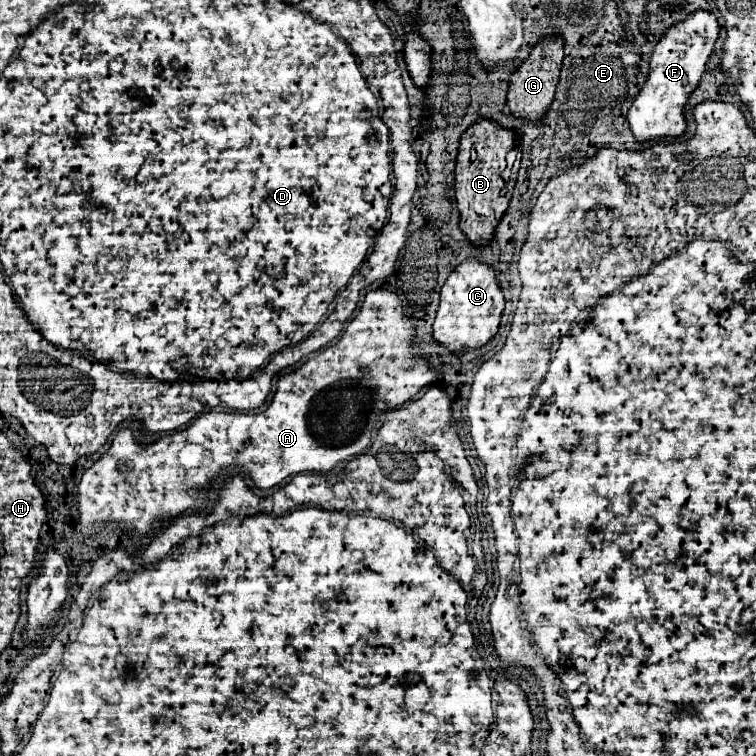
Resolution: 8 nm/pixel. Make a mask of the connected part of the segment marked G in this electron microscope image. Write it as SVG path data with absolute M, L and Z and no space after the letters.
M552 37L552 39L542 39L532 51L530 57L520 65L518 71L512 73L510 77L510 89L508 89L508 109L514 117L520 117L524 121L540 123L548 111L548 107L554 101L556 85L560 79L560 67L562 67L562 53L564 41L562 37Z

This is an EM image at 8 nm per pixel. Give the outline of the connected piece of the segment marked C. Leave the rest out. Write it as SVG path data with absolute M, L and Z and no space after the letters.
M466 259L454 269L454 273L446 279L442 287L440 307L436 313L432 335L450 353L484 347L496 335L502 311L504 311L504 297L494 271L476 259Z

